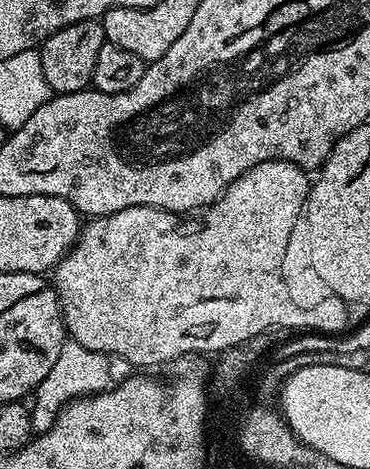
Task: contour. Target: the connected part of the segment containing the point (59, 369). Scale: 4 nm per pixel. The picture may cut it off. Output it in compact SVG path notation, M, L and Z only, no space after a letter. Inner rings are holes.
M64 340L61 352L53 363L52 370L41 381L33 394L34 403L31 403L29 412L31 415L31 428L34 434L44 433L56 421L57 415L68 404L79 397L91 396L94 393L102 393L106 390L111 378L111 363L108 354L89 351L76 341Z

